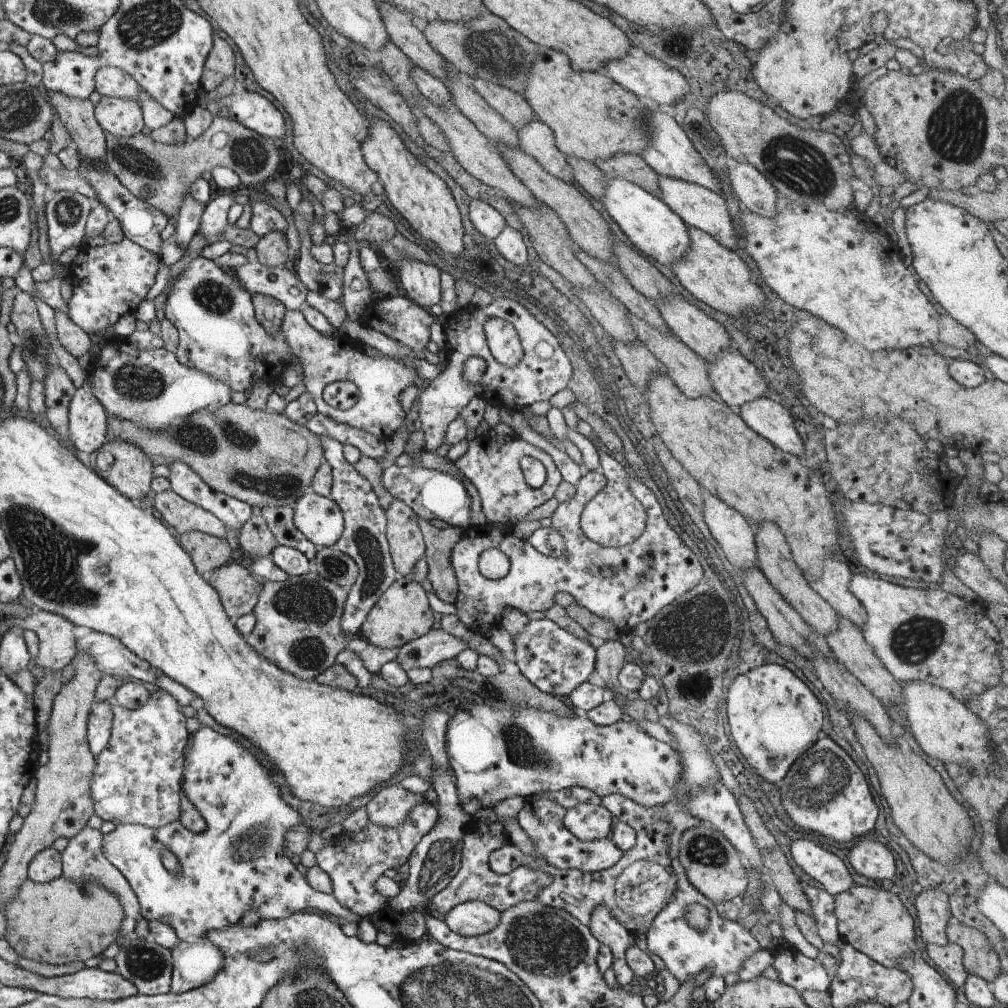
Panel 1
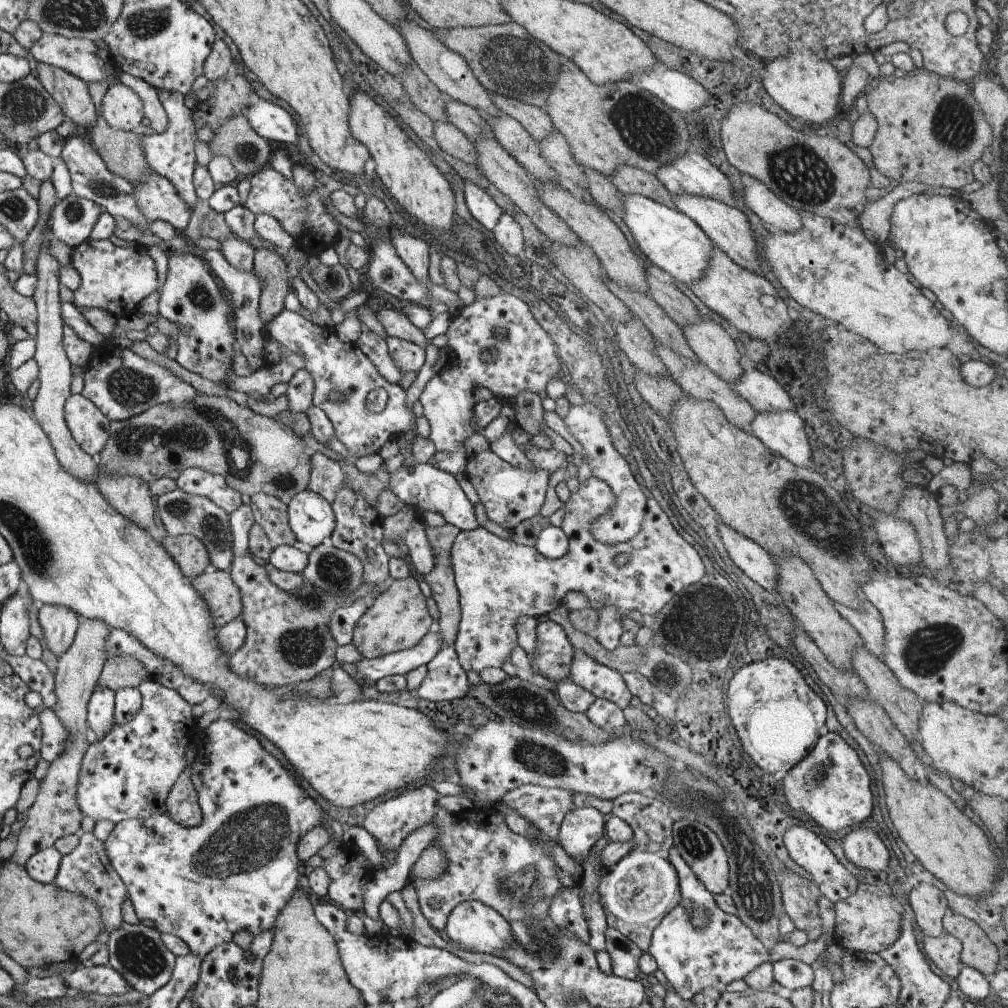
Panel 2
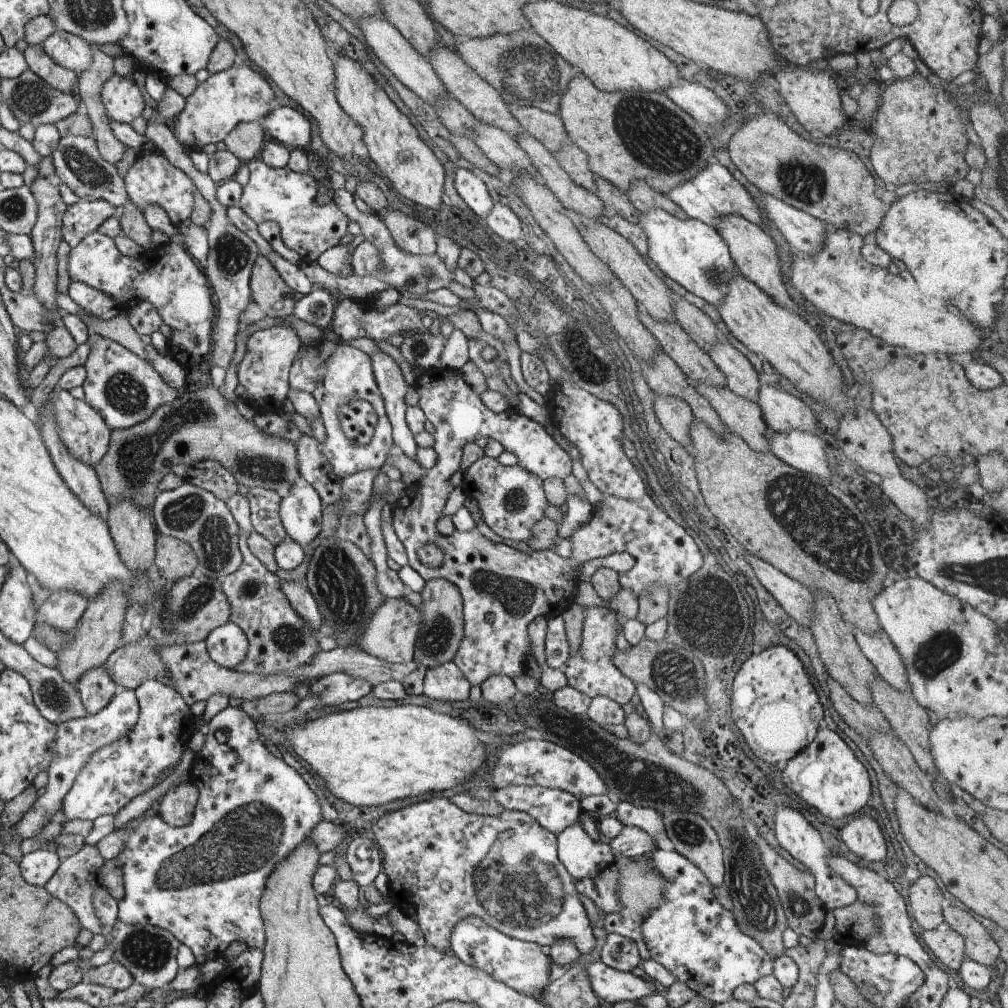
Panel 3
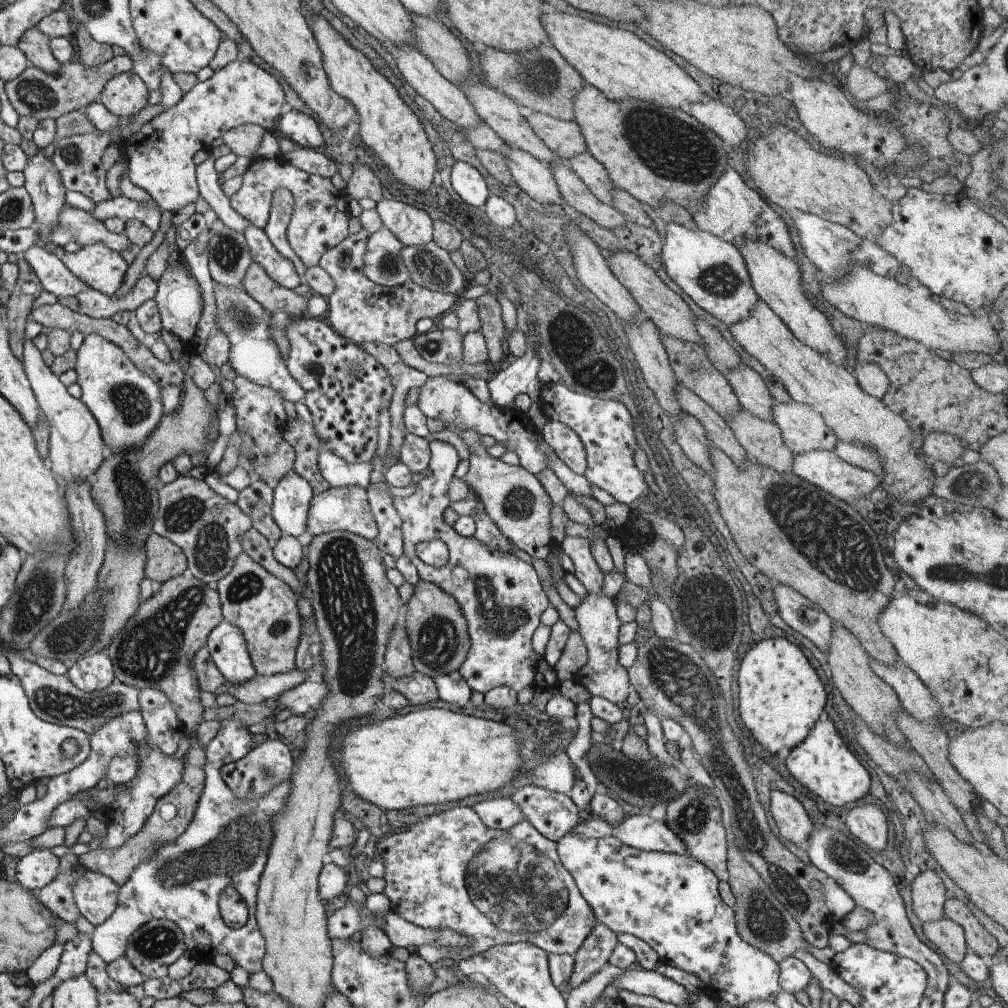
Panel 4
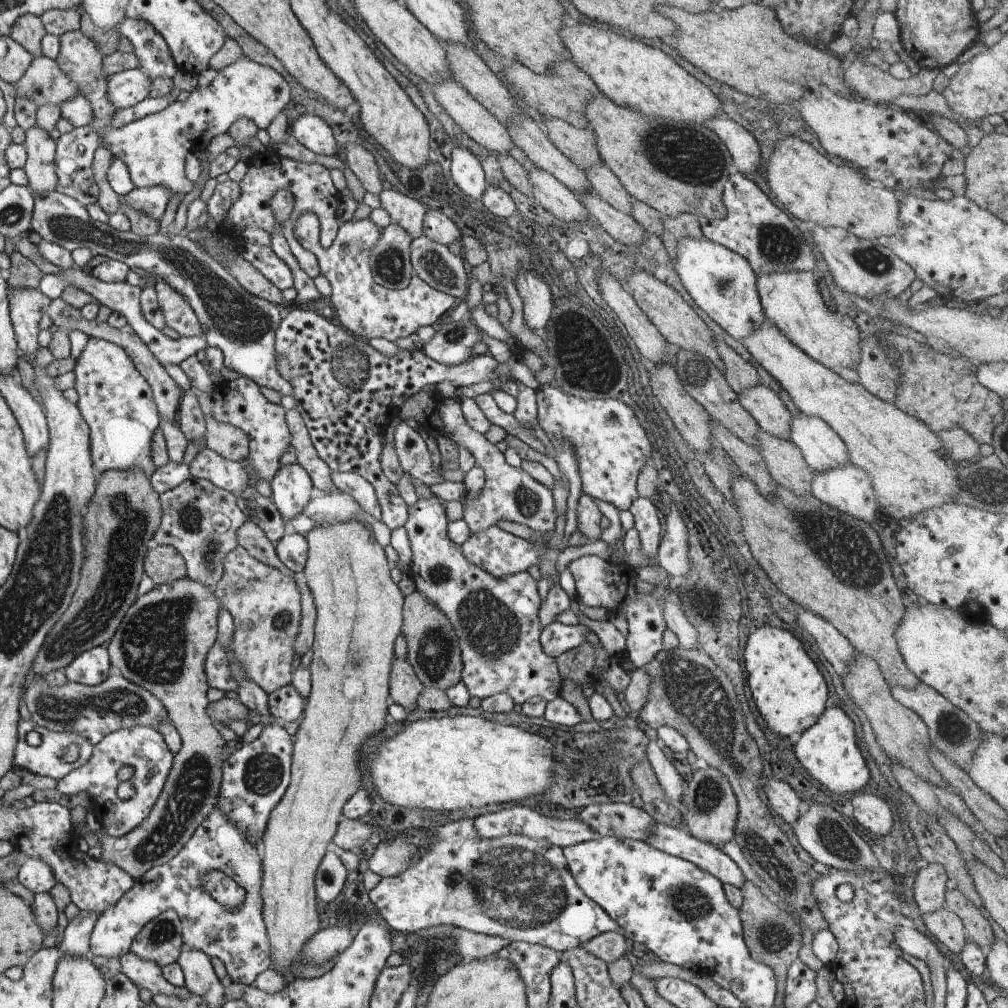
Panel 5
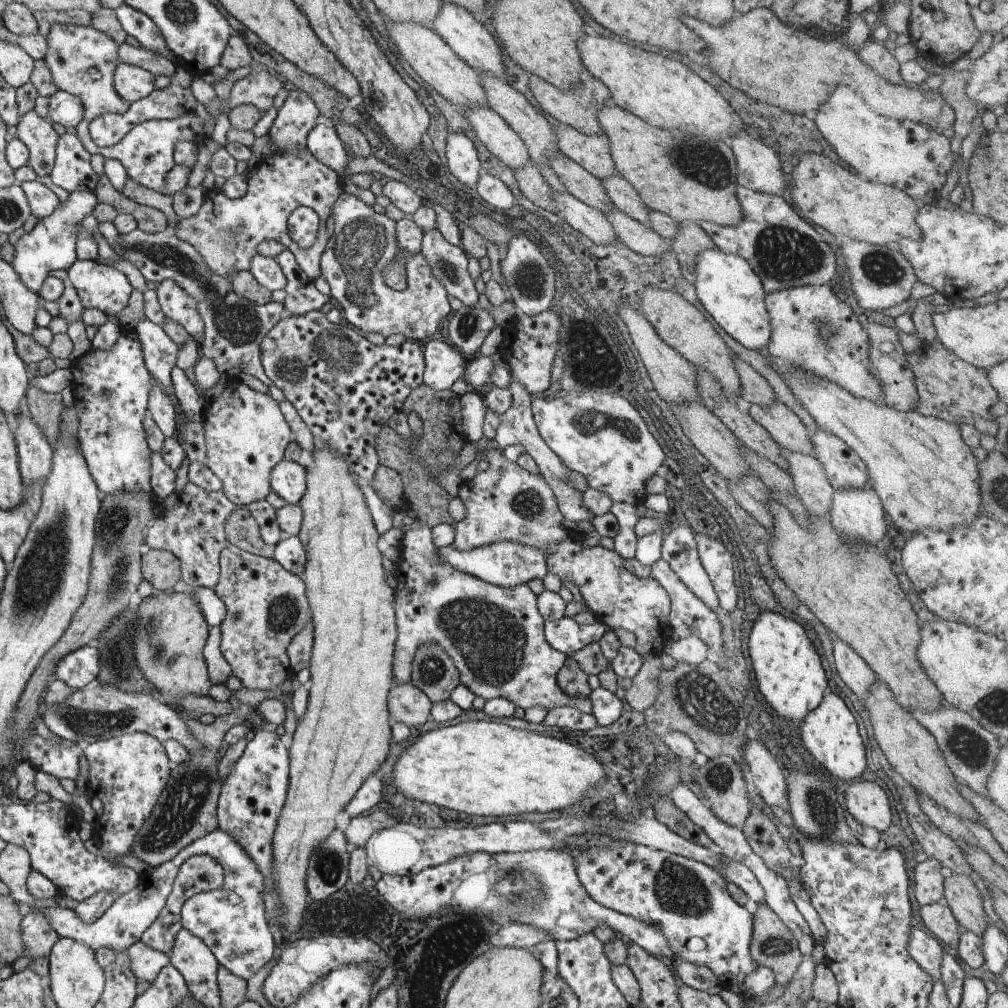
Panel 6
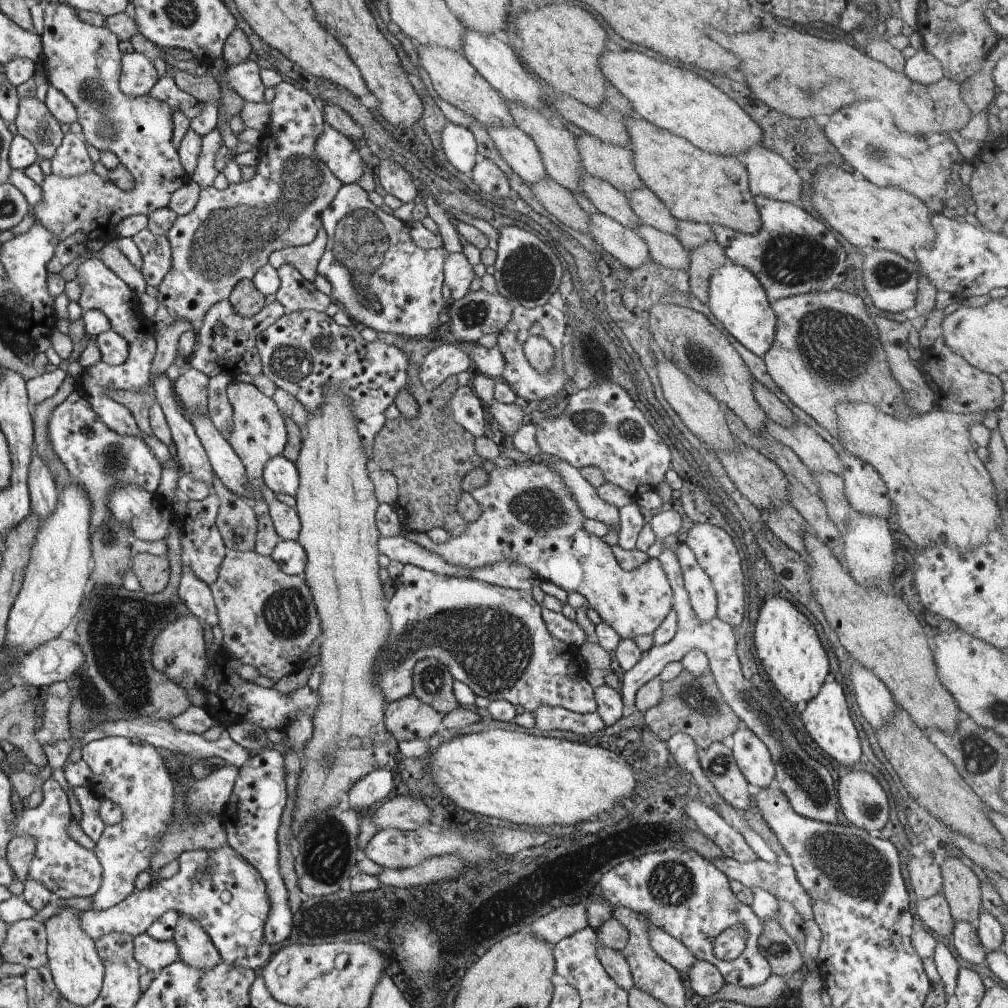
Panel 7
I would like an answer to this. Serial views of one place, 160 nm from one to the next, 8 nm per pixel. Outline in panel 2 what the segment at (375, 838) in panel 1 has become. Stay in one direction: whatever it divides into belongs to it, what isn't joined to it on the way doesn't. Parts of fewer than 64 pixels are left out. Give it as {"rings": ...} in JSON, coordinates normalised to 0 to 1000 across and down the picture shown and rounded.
{"rings":[[[350,835],[341,837],[340,844],[320,853],[327,868],[326,889],[341,903],[360,902],[360,889],[369,873],[371,861],[363,861],[365,852]]]}

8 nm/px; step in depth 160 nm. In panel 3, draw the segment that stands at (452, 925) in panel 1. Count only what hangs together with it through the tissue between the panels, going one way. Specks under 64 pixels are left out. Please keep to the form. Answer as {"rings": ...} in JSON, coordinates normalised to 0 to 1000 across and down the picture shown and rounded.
{"rings":[[[462,909],[460,913],[456,913],[446,927],[446,935],[451,948],[460,956],[480,962],[512,984],[530,988],[534,993],[538,993],[538,982],[551,968],[546,960],[547,951],[540,940],[533,936],[502,929],[496,923],[484,919],[476,909]]]}

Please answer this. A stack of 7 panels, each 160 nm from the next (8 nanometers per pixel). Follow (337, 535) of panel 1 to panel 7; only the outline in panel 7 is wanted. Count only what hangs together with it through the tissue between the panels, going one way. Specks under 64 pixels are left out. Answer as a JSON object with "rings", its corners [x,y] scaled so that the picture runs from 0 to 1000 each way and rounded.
{"rings":[[[281,451],[272,452],[263,464],[263,483],[270,488],[293,493],[298,486],[298,466]]]}

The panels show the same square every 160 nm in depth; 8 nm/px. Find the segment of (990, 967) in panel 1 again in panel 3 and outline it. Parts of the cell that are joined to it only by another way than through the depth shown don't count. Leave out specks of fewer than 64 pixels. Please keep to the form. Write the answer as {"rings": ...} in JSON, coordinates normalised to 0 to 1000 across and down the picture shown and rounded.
{"rings":[[[938,899],[935,907],[937,917],[956,931],[958,951],[966,952],[978,959],[984,958],[990,952],[990,937],[963,905],[958,905],[950,899]]]}

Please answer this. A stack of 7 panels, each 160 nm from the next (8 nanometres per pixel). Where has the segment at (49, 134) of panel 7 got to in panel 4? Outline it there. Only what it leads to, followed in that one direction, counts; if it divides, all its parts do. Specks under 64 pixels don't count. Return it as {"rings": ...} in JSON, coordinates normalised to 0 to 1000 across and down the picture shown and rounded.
{"rings":[[[40,150],[29,157],[24,167],[24,186],[36,204],[35,225],[38,234],[40,238],[50,240],[50,232],[58,222],[58,214],[64,202],[66,188],[51,157],[46,157]]]}

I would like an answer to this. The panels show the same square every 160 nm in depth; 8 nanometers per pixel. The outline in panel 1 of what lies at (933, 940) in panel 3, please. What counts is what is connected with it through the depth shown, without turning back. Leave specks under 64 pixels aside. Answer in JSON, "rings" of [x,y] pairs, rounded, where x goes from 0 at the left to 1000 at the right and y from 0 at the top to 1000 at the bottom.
{"rings":[[[940,935],[938,938],[927,936],[919,937],[919,946],[929,956],[929,960],[940,968],[942,974],[948,978],[956,978],[958,969],[961,967],[955,957],[955,940],[948,936]]]}

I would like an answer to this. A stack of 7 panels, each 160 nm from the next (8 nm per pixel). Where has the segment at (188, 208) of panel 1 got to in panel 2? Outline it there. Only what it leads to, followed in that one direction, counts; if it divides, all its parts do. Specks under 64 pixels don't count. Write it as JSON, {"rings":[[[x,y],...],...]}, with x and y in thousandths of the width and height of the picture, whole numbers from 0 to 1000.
{"rings":[[[163,88],[156,89],[159,101],[163,106],[164,112],[168,117],[168,126],[161,133],[143,134],[139,131],[141,139],[141,147],[143,147],[144,156],[148,166],[158,174],[163,174],[172,184],[176,186],[176,189],[184,196],[184,199],[193,205],[196,198],[191,182],[191,171],[194,167],[194,158],[192,153],[192,141],[194,141],[194,128],[191,122],[190,109],[183,103],[181,92],[169,91]]]}

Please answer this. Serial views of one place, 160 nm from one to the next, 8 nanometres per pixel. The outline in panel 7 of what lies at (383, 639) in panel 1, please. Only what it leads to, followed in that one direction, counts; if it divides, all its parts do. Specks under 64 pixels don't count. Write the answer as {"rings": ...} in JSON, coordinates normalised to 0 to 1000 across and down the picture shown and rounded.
{"rings":[[[410,688],[385,697],[381,709],[383,723],[395,737],[411,732],[430,735],[429,729],[439,722],[438,709]]]}

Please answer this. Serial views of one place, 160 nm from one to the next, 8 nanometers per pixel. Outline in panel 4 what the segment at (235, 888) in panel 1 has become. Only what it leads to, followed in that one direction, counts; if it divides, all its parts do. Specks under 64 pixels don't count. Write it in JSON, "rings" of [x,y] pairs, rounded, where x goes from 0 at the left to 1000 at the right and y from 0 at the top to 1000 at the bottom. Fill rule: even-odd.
{"rings":[[[225,711],[218,716],[214,732],[203,742],[203,785],[200,786],[199,795],[195,798],[191,816],[188,818],[184,828],[177,829],[172,837],[157,841],[151,851],[137,857],[128,876],[117,881],[115,903],[103,917],[95,920],[90,931],[92,944],[95,944],[104,955],[111,955],[123,947],[128,929],[139,919],[152,912],[165,912],[173,915],[181,923],[186,944],[196,954],[208,955],[214,947],[224,946],[234,954],[234,959],[243,961],[246,968],[260,963],[263,933],[255,917],[255,884],[260,865],[266,857],[267,845],[271,841],[272,817],[276,810],[284,806],[284,798],[288,796],[288,790],[291,789],[291,775],[287,773],[284,776],[278,776],[264,790],[256,790],[252,794],[240,794],[223,778],[221,769],[223,759],[235,756],[249,746],[250,732],[244,722],[246,720],[234,712]],[[224,879],[232,879],[246,901],[245,915],[236,922],[224,919],[218,908],[218,888]]]}

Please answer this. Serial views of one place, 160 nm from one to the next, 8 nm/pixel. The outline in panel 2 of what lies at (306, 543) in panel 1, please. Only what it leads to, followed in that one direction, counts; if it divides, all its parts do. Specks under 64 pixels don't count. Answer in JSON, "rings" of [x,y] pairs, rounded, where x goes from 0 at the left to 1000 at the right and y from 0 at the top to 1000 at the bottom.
{"rings":[[[264,489],[250,491],[248,502],[253,519],[262,525],[272,543],[276,541],[297,542],[305,551],[311,545],[308,541],[297,540],[287,521],[285,500],[275,492]]]}

